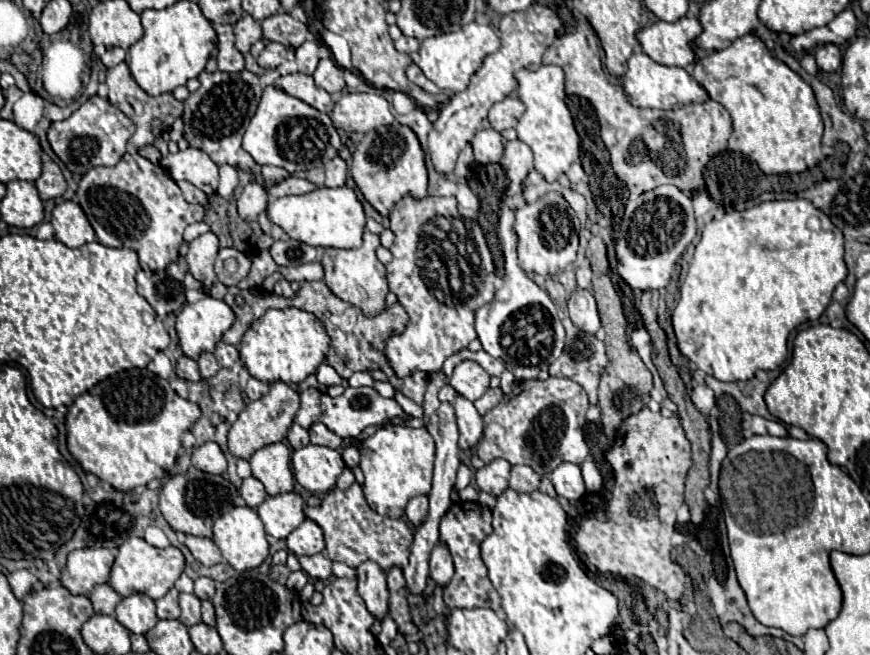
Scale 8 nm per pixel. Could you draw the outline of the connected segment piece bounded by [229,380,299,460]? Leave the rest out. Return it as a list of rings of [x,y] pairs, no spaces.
[[[277,380],[271,384],[269,394],[265,394],[263,398],[249,402],[241,412],[237,422],[231,426],[229,430],[229,450],[233,456],[237,458],[251,458],[251,454],[267,444],[275,444],[281,442],[287,436],[287,430],[293,424],[293,418],[299,410],[299,392],[293,390],[289,384]]]

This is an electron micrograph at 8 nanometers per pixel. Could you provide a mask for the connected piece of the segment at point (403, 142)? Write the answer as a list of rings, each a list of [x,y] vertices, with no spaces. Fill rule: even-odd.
[[[403,124],[381,126],[377,130],[367,132],[361,138],[361,142],[357,144],[357,150],[353,154],[351,174],[353,174],[353,180],[357,182],[357,186],[361,188],[363,196],[383,216],[389,216],[391,206],[399,198],[403,198],[403,194],[407,194],[407,192],[415,194],[415,198],[427,196],[425,154],[421,150],[421,144],[419,144],[415,132]]]

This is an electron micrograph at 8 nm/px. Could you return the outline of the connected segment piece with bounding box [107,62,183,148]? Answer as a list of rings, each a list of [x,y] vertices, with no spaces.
[[[121,62],[121,64],[107,70],[107,86],[109,86],[109,102],[113,106],[117,106],[121,112],[125,112],[137,128],[137,132],[129,140],[135,148],[143,148],[147,144],[153,144],[155,136],[169,130],[171,124],[183,114],[183,104],[179,100],[175,100],[173,94],[167,92],[167,94],[159,94],[159,96],[149,96],[131,76],[127,62]]]

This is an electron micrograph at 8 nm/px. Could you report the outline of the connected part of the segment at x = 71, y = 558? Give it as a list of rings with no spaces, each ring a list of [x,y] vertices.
[[[81,548],[67,556],[67,566],[61,574],[61,584],[71,594],[89,594],[93,586],[105,584],[113,566],[113,552],[107,548]]]

